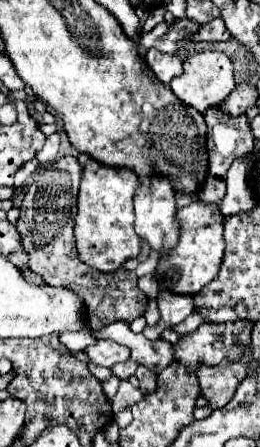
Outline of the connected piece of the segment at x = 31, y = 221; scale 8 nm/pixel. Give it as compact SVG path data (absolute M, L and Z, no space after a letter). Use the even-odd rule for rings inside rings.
M73 156L53 160L37 170L31 194L25 194L21 202L21 216L17 222L21 246L29 256L29 268L33 272L37 272L49 286L65 286L73 290L87 304L93 328L111 324L115 320L133 322L135 318L143 316L147 308L145 294L137 288L137 274L125 268L103 274L83 264L77 256L73 226L81 172L83 168Z

